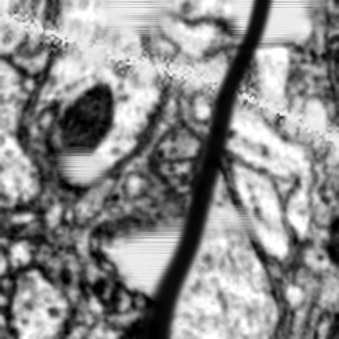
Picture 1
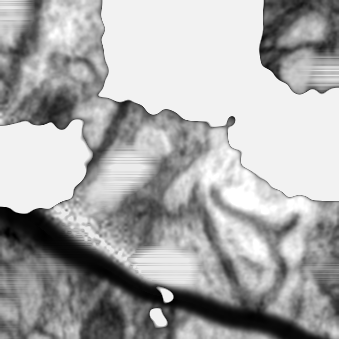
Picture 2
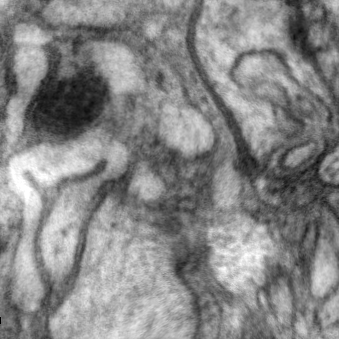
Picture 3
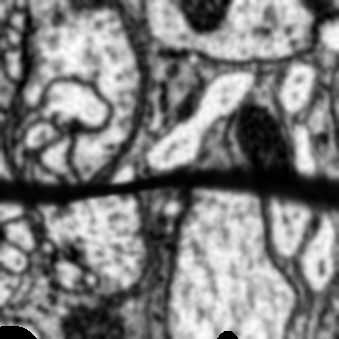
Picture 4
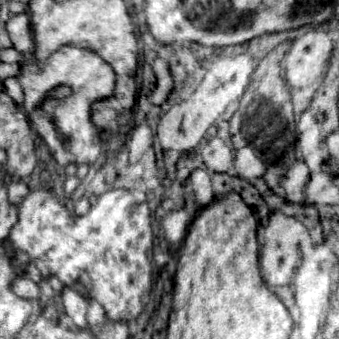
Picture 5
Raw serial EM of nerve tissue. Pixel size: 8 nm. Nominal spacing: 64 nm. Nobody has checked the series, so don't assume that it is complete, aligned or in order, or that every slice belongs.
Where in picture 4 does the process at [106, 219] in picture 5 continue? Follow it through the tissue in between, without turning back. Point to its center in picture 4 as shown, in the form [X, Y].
[102, 239]

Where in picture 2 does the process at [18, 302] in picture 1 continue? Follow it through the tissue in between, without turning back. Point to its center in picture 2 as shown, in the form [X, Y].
[30, 291]

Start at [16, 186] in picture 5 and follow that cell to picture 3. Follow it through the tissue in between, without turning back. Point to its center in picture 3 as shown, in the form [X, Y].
[336, 200]

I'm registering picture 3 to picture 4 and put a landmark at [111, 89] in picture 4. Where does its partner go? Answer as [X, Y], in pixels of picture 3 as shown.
[223, 58]

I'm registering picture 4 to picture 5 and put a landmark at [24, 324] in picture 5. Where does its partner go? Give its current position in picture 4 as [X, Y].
[12, 296]

